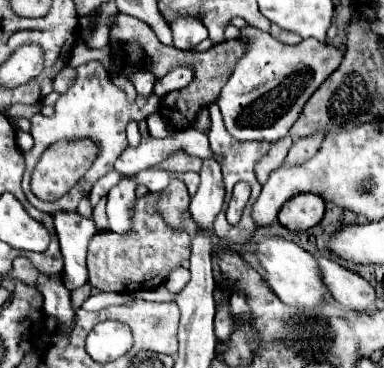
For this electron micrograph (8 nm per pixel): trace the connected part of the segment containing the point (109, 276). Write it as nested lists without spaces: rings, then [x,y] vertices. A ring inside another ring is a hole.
[[[156,194],[136,200],[132,234],[122,236],[114,232],[100,232],[92,238],[88,248],[88,282],[94,288],[108,292],[154,290],[164,284],[170,270],[190,258],[190,234],[166,226],[162,214],[158,214],[158,208],[154,206],[156,200]]]

